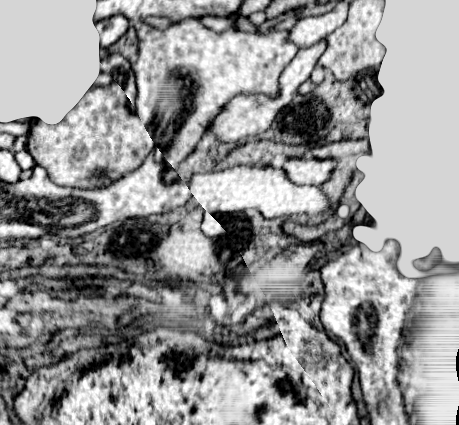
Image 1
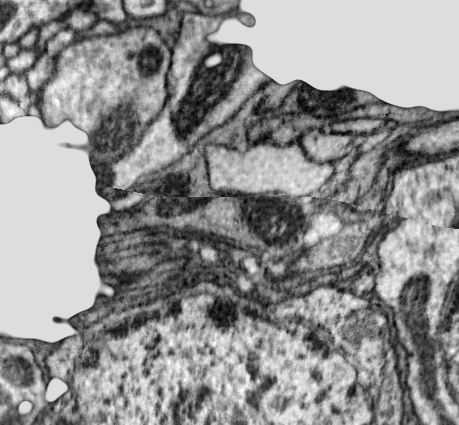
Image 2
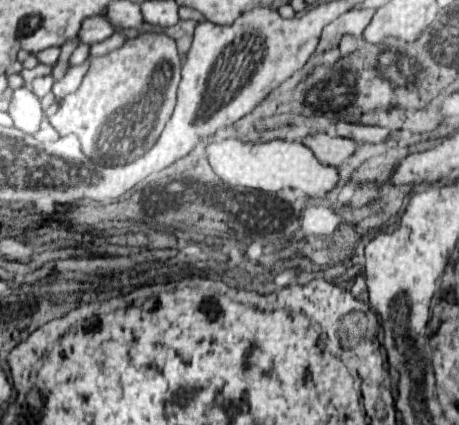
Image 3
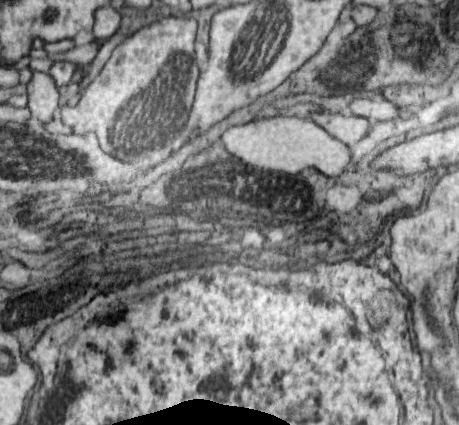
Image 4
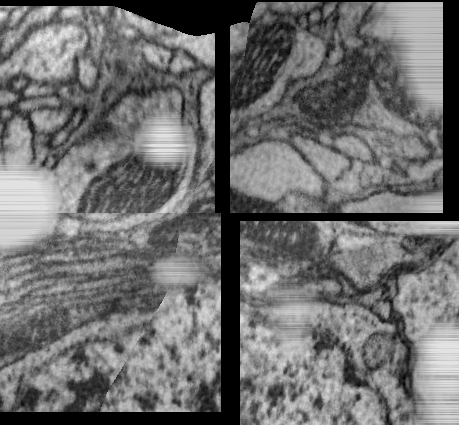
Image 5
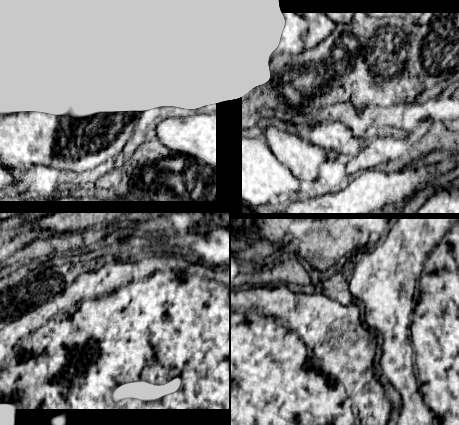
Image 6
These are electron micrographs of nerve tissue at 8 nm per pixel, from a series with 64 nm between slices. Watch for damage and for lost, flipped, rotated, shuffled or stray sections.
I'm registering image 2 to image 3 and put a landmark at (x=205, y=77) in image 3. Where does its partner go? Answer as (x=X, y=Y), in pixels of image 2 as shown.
(x=194, y=69)

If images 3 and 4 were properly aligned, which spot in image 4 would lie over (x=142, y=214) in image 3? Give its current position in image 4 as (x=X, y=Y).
(x=166, y=203)

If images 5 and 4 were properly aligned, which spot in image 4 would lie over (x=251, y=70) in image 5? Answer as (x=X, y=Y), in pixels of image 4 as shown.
(x=257, y=38)

